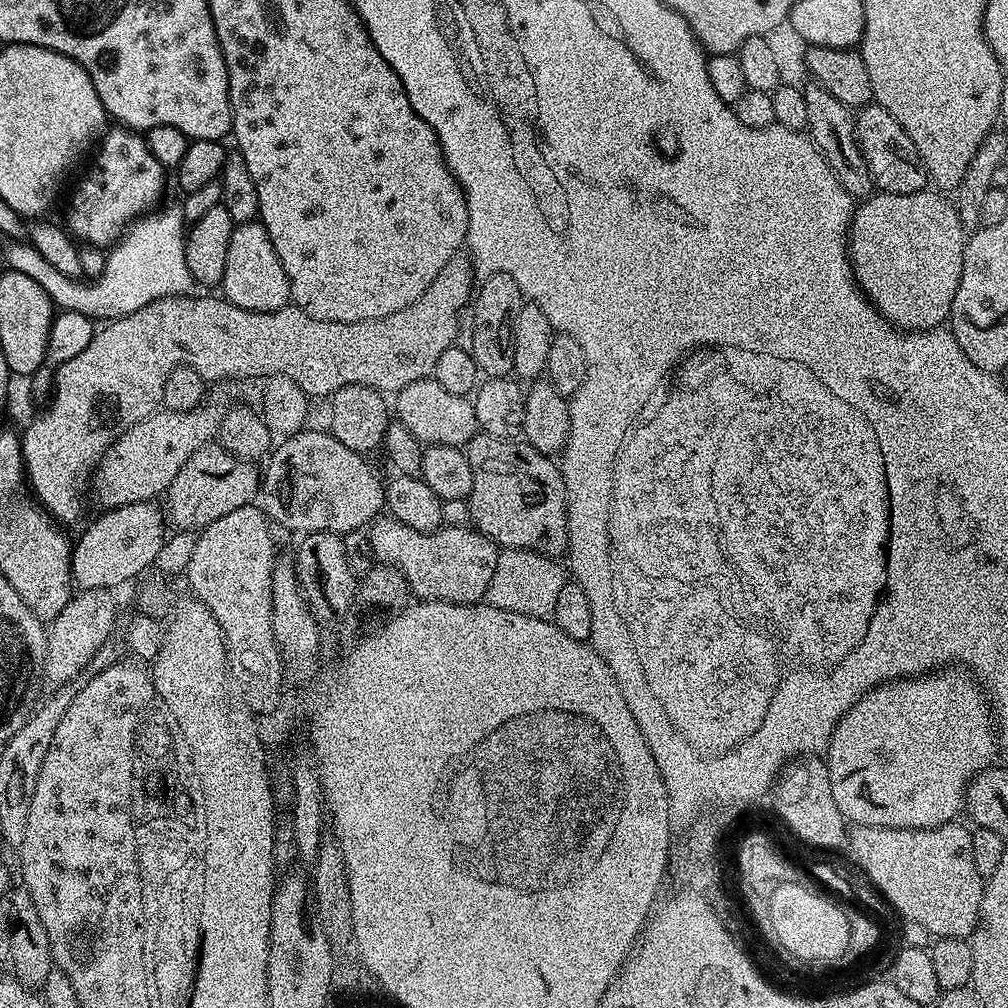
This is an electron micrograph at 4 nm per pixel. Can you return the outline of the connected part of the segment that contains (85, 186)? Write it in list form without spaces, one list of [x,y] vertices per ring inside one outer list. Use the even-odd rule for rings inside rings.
[[[112,126],[103,133],[99,144],[100,153],[96,161],[77,182],[68,200],[66,228],[77,241],[85,240],[88,243],[85,245],[112,246],[133,221],[151,213],[161,203],[159,200],[164,192],[166,170],[158,158],[150,154],[147,139],[139,131]]]

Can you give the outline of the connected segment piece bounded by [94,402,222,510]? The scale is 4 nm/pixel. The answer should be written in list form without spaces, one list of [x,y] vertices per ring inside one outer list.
[[[205,402],[189,412],[157,410],[126,430],[94,468],[96,496],[105,504],[103,507],[111,510],[124,504],[146,504],[155,501],[155,496],[163,497],[188,459],[217,439],[221,419],[222,408]]]

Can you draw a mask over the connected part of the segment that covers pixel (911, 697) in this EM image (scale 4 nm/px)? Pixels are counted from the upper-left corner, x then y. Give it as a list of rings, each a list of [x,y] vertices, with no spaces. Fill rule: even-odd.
[[[941,666],[933,671],[923,673],[919,676],[906,676],[899,680],[888,680],[884,684],[878,685],[876,688],[870,688],[864,695],[857,697],[857,699],[847,708],[843,716],[837,720],[832,727],[832,737],[828,739],[828,746],[826,749],[826,763],[828,765],[828,773],[830,774],[830,790],[834,790],[834,802],[838,802],[838,810],[845,818],[847,818],[853,825],[859,826],[862,824],[869,824],[870,826],[878,826],[879,828],[936,828],[940,824],[950,824],[957,819],[956,816],[966,804],[966,793],[968,791],[969,782],[976,777],[986,767],[993,763],[992,755],[995,757],[998,752],[998,737],[994,731],[994,720],[990,715],[990,705],[987,696],[984,695],[984,689],[980,687],[975,676],[963,666]]]

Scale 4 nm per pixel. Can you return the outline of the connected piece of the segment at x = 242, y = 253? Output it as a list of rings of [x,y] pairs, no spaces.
[[[259,222],[237,224],[230,234],[230,246],[226,246],[226,270],[222,281],[223,299],[234,306],[242,306],[251,312],[273,312],[289,303],[288,279],[286,270],[282,270],[282,262],[274,250],[274,242],[270,242],[270,234],[266,226]]]

